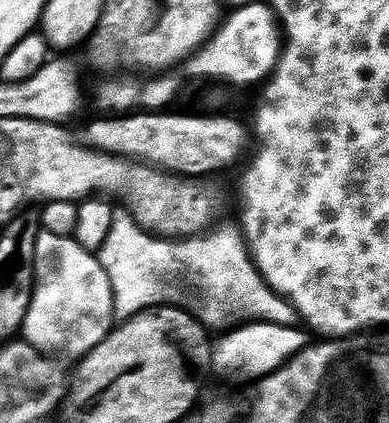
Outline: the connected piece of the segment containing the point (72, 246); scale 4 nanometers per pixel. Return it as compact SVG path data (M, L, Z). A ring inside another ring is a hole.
M39 232L34 260L34 298L21 332L38 351L63 349L85 355L110 333L116 324L112 283L102 262L73 237Z

